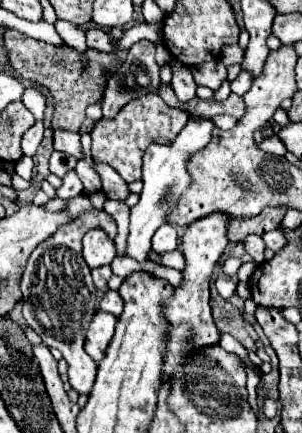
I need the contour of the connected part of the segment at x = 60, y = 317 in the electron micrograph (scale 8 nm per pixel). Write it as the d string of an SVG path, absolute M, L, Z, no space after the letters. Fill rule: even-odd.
M85 195L67 201L67 211L73 211L77 219L59 227L53 237L41 243L29 257L21 279L23 291L23 317L25 323L43 339L47 347L55 347L63 353L63 359L69 365L69 383L75 391L89 395L93 387L93 379L97 373L97 365L83 349L85 331L89 327L89 319L95 311L95 287L91 281L91 269L81 259L81 239L89 229L101 227L113 240L117 235L117 225L111 215L95 209ZM73 281L73 285L69 283ZM67 287L67 291L65 291ZM35 297L35 301L31 301Z

